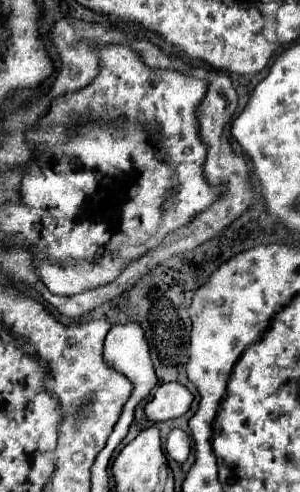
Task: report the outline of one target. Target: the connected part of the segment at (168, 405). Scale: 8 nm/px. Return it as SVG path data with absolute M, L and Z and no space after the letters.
M164 383L156 389L154 399L144 407L144 413L150 421L166 421L184 415L192 405L192 393L182 383Z

